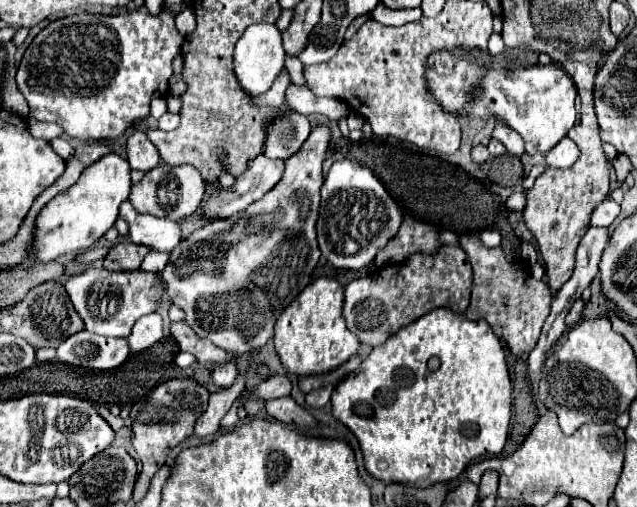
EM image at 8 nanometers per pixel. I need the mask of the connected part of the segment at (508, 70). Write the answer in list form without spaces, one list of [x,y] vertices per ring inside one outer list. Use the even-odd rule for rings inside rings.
[[[445,49],[433,53],[433,57],[429,57],[429,77],[427,77],[429,93],[431,93],[433,101],[437,101],[437,105],[441,105],[443,111],[457,113],[459,117],[469,117],[469,119],[471,117],[477,117],[477,119],[493,117],[497,121],[505,121],[505,125],[509,125],[513,131],[517,131],[523,137],[525,153],[529,153],[529,155],[543,153],[545,155],[575,125],[577,87],[575,87],[573,79],[557,63],[539,65],[535,61],[531,65],[523,65],[521,61],[515,61],[515,59],[509,59],[503,55],[493,57],[491,53],[485,53],[485,57],[489,57],[491,67],[485,73],[481,73],[481,69],[477,69],[477,65],[473,65],[473,57],[469,57],[469,53],[445,53]]]

